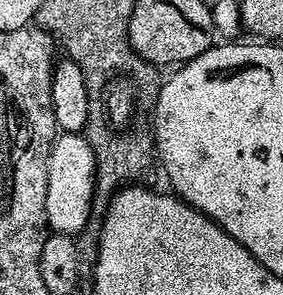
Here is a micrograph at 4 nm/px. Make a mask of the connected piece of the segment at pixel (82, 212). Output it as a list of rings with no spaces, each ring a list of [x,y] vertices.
[[[79,133],[56,134],[49,153],[45,213],[47,226],[56,235],[75,237],[89,218],[95,196],[95,154],[86,138]]]

